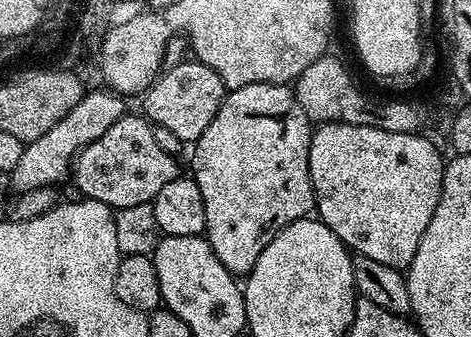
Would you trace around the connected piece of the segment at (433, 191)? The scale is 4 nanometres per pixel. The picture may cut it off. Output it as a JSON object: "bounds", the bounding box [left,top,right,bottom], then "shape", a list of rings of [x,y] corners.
{"bounds":[308,122,446,268],"shape":[[[326,122],[313,129],[308,167],[316,193],[315,213],[349,251],[378,260],[378,264],[397,268],[407,268],[414,260],[422,232],[426,232],[430,216],[434,216],[434,208],[438,208],[446,165],[445,159],[440,159],[435,144],[420,137],[424,136],[386,132],[377,126],[355,126],[345,122]]]}

